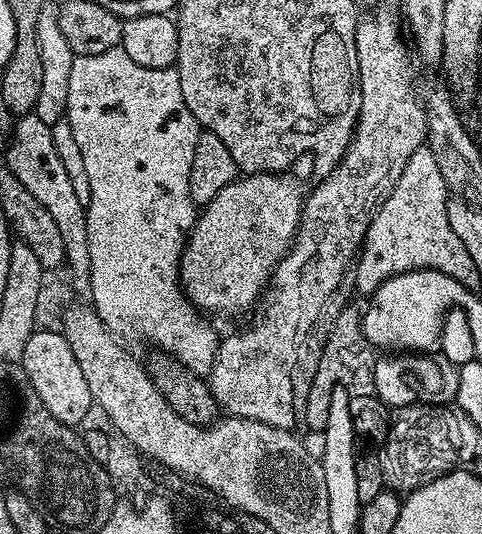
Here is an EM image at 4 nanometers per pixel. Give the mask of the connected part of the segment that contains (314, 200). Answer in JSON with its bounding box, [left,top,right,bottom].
[208,20,426,430]

